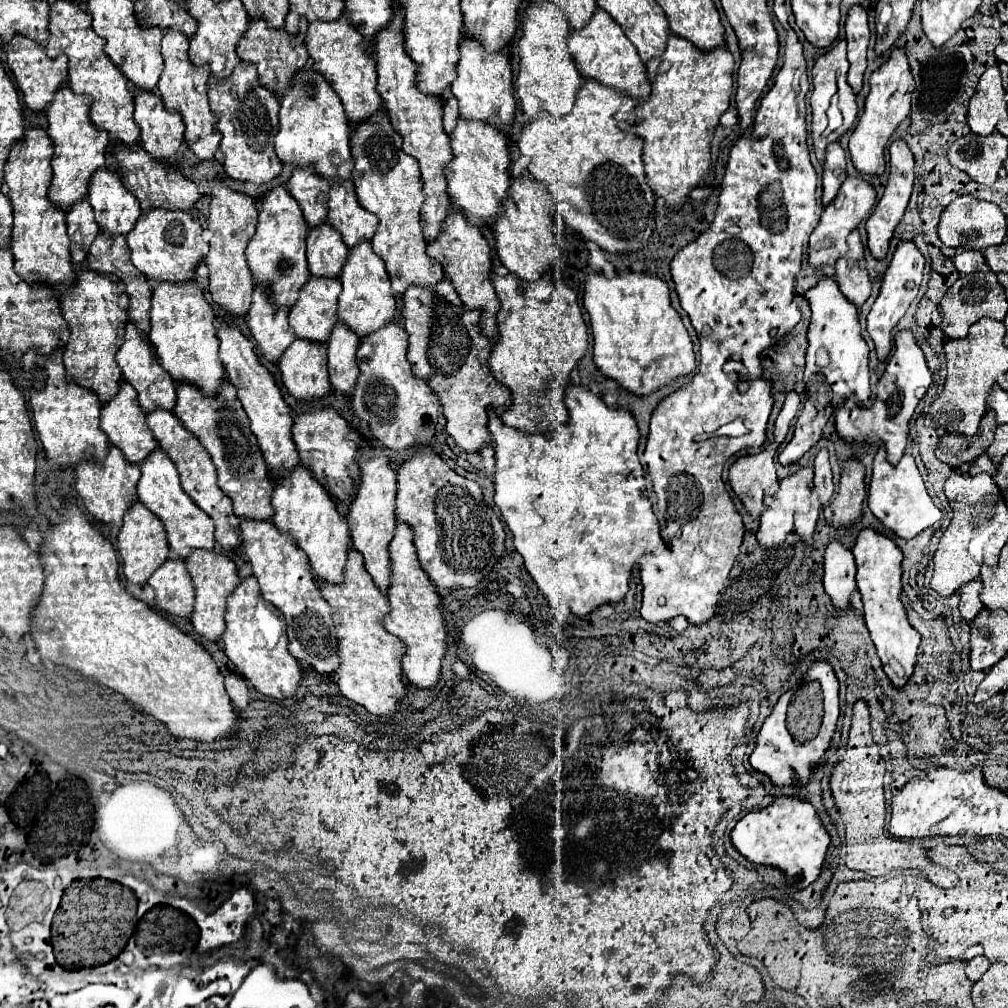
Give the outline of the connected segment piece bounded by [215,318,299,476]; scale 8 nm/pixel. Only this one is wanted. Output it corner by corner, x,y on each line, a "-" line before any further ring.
217,318
217,322
221,324
215,332
219,338
219,360
225,368
229,382
237,388
237,398
241,400
241,404
249,416
251,430
257,436
259,448
265,456
271,476
279,476
285,470
291,470
299,462
299,454
297,454
293,438
291,438
291,426
293,426
291,408
283,400
283,394
277,388
273,374
259,362
259,358
255,354
255,346
241,334
241,330
235,324
227,324
223,318

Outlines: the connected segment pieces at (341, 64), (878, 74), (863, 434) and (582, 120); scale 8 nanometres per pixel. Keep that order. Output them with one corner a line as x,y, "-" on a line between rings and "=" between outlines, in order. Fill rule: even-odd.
341,14
333,22
323,22
315,20
307,28
305,36
307,52
315,60
313,68
321,72
335,92
339,94
347,118
351,124
357,124
361,120
367,120
381,104
381,96
377,92
377,62
371,52
371,44
361,36
361,32
351,24
347,14
=
901,48
891,50
887,62
877,68
869,78
869,94
865,98
863,114
849,138
849,152
851,160
859,174
883,174
885,170
885,144
889,142
893,130
899,126
899,122
909,114
911,106
911,94
915,90
915,80
911,74
911,66
907,62
907,56
=
899,330
895,336
895,350
887,362
883,376
875,386
875,398
871,404
857,404
855,398
847,398
843,408
837,412
837,432
849,442
881,442
887,450
887,460
897,464
905,452
909,418
913,416
919,400
933,384
931,370
927,368
925,354
911,330
=
585,78
579,88
571,114
557,118
547,114
525,124
519,136
519,150
527,156
533,178
547,184
549,196
555,202
555,212
585,240
595,242
607,252
635,252
651,238
655,228
655,192
647,186
643,162
643,138
633,130
635,100
619,88
603,86

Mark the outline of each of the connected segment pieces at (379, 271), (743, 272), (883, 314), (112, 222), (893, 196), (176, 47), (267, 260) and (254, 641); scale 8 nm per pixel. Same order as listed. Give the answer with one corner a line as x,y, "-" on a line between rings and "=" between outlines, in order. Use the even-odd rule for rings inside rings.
361,240
357,246
349,250
347,262
339,278
343,282
343,292
339,296
337,318
345,322
357,336
367,336
391,320
395,312
395,298
393,298
391,282
385,272
385,262
371,250
369,240
=
719,242
715,246
715,266
727,278
745,278
751,270
751,250
743,242
=
899,240
895,254
893,254
893,260
883,274
883,284
881,284
879,296
877,296
873,308
867,316
867,332
877,346
877,356
881,362
893,350
893,328
897,326
897,322
901,320
901,316
909,308
911,300
917,296
917,290
921,286
921,276
923,276
923,264
925,264
925,258
919,252
919,248
915,246
915,242
913,240
=
101,166
91,180
87,198
95,210
95,220
103,232
127,234
141,214
139,200
123,186
119,172
=
895,140
889,148
889,180
887,180
887,186
885,186
885,194
883,198
877,202
875,210
871,212
871,216
867,218
867,236
869,236
869,250
875,258
885,258
887,250
889,250
889,240
893,236
893,230
895,226
899,224
905,208
907,208
907,202
909,202
909,196
911,196
911,188
913,188
913,166
915,166
915,158
907,146
905,140
=
179,30
163,32
161,56
165,60
165,68
159,78
159,94
161,94
167,110
177,110
181,114
183,124
185,124
185,142
189,144
189,148
201,160
211,160
219,146
221,134
215,130
215,112
211,110
211,104
207,98
209,70
207,70
207,66
205,66
205,70
199,70
187,56
187,48
189,48
189,38
183,38
183,34
179,34
=
277,186
263,196
257,232
251,238
245,250
245,256
255,282
263,282
271,286
273,302
277,306
293,306
297,300
299,288
309,278
309,266
305,258
307,232
309,232
309,226
303,218
303,212
295,202
295,198
291,196
291,192
287,190
287,186
=
247,576
243,578
237,588
227,598
225,608
225,632
223,632
223,650
227,658
235,664
235,668
265,696
283,700
291,698
297,692
299,678
301,678
301,666
287,650
287,632
285,632
285,620
275,606
267,604
263,600
257,578

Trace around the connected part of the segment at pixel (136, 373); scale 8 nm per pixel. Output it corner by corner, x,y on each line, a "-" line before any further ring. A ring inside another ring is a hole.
133,322
125,324
123,346
117,352
115,362
119,364
125,380
137,390
139,406
143,408
143,412
149,412
149,410
155,410
155,408
173,410
173,406
175,406
175,382
173,382
171,374
167,374
167,370
163,370
163,366
157,362
147,334
139,332
139,328

